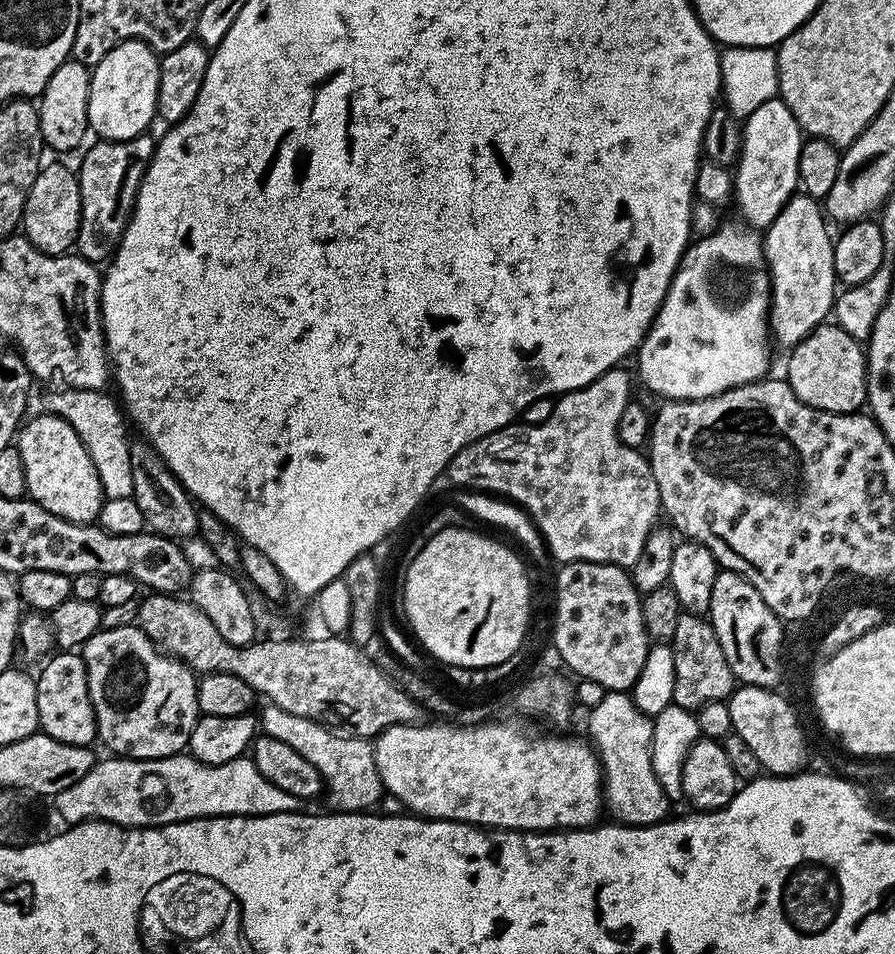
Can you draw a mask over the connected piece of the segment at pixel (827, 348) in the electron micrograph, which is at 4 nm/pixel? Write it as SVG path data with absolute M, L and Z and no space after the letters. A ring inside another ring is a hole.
M835 322L820 324L787 353L786 379L806 406L827 412L859 413L868 399L868 362L861 341L855 340Z

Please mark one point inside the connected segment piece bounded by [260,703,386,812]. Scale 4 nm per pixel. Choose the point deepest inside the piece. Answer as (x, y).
(352, 782)

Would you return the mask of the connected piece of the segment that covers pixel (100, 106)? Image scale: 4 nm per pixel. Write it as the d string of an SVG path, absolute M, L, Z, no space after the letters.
M123 40L91 69L88 127L102 140L132 140L145 135L157 119L160 56L141 40Z

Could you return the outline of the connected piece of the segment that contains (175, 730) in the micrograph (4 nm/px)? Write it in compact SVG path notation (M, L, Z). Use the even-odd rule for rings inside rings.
M136 624L122 626L120 629L100 629L84 644L82 655L84 665L86 666L86 678L90 686L90 702L94 706L94 714L96 715L96 734L99 743L104 743L112 751L109 753L129 760L157 760L158 758L166 758L167 756L181 755L187 749L188 739L196 725L200 707L196 701L197 673L193 672L183 660L178 660L174 656L161 652L156 647L155 642Z

